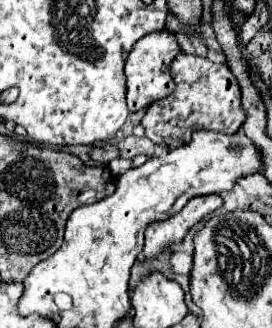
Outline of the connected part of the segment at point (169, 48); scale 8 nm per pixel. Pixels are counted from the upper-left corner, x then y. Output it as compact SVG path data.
M155 31L137 41L137 45L131 49L127 63L125 63L127 107L131 113L149 107L153 101L167 97L175 89L169 65L171 65L171 59L175 59L179 53L181 53L181 47L177 43L175 33L171 31Z

